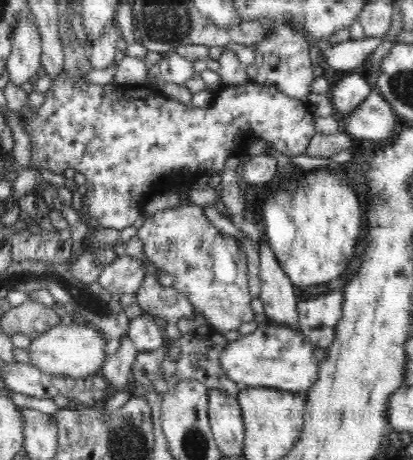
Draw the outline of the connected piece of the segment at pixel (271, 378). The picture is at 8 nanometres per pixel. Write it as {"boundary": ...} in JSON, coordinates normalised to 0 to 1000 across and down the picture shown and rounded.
{"boundary":[[[630,691],[615,722],[581,726],[576,737],[547,750],[533,767],[533,796],[552,833],[593,833],[600,841],[661,843],[736,859],[770,824],[770,785],[755,774],[755,754],[738,720],[666,707]]]}

